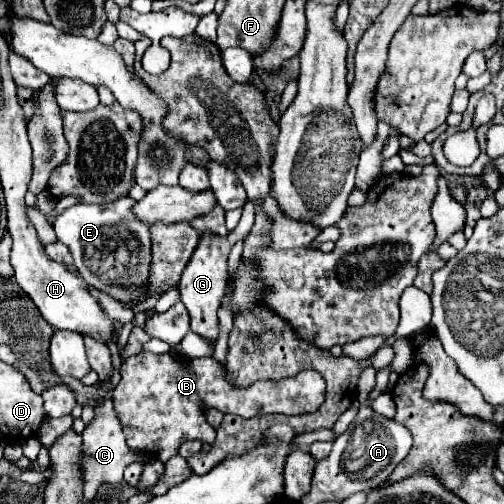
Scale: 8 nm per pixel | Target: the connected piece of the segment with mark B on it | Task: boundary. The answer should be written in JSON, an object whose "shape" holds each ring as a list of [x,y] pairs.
{"shape":[[[142,351],[142,355],[128,357],[120,369],[122,381],[114,389],[114,409],[122,431],[126,435],[126,445],[130,449],[146,449],[160,461],[178,453],[182,441],[214,441],[214,427],[208,425],[204,409],[228,409],[228,413],[240,415],[244,419],[256,415],[304,415],[314,413],[324,403],[326,383],[318,373],[298,373],[294,379],[282,379],[278,383],[258,381],[246,389],[232,387],[226,381],[226,369],[205,356],[178,363],[172,355],[154,355]]]}

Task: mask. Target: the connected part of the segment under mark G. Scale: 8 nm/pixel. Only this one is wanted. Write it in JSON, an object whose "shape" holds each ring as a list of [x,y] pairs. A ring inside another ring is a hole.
{"shape":[[[248,201],[244,205],[244,213],[242,213],[238,227],[228,237],[218,239],[218,235],[202,235],[200,243],[198,243],[198,251],[194,251],[186,271],[182,273],[180,279],[180,295],[182,295],[182,303],[190,313],[190,331],[194,331],[196,335],[204,337],[210,343],[216,343],[218,339],[218,309],[222,305],[222,297],[228,285],[228,269],[226,269],[226,261],[228,261],[228,253],[230,253],[233,244],[241,239],[246,239],[254,225],[254,203]]]}

